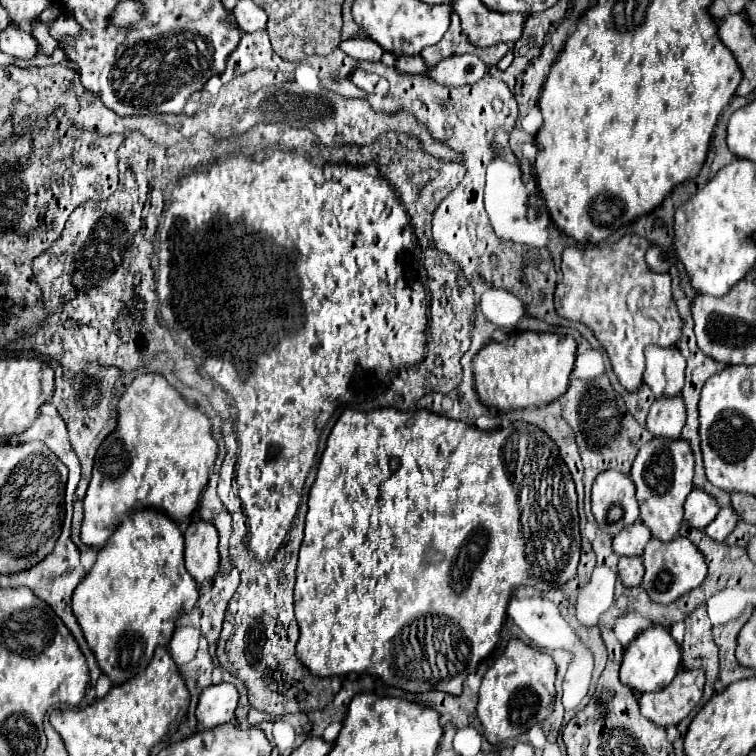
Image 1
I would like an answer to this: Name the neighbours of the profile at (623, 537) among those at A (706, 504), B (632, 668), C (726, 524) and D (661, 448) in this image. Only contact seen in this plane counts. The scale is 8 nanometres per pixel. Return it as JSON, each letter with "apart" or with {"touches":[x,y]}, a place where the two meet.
{"A":"apart","B":"apart","C":"apart","D":{"touches":[646,527]}}

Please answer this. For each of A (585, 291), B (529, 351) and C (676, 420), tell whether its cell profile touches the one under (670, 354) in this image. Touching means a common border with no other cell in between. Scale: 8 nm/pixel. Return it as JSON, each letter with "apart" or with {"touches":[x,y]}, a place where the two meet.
{"A":{"touches":[645,357]},"B":"apart","C":{"touches":[667,397]}}

